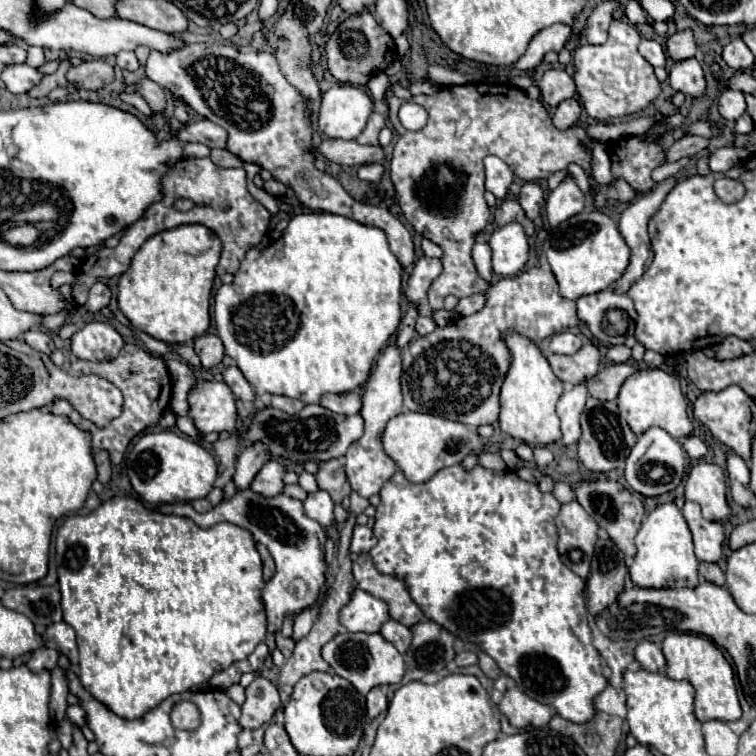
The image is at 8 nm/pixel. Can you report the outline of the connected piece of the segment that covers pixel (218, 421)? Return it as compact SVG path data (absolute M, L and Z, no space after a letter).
M198 380L188 392L188 406L188 416L194 420L198 432L234 430L236 404L226 382Z

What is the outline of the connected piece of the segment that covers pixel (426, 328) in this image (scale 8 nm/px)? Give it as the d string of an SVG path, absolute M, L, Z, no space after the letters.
M430 314L430 316L418 316L418 320L416 320L416 332L418 332L420 336L430 334L434 328L436 328L436 324L434 324L432 314Z

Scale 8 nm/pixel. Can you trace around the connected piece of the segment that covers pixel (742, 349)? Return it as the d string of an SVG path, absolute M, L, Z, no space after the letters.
M736 336L724 338L720 344L714 346L714 350L716 350L716 358L718 358L718 360L740 358L740 356L744 356L744 354L754 352L754 348L752 348L750 342L746 342L746 340L742 340L742 338L736 338Z

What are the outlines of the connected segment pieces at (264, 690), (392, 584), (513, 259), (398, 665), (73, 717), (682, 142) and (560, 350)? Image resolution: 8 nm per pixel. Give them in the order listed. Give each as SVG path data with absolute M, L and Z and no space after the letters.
M256 676L256 680L246 688L246 702L242 704L242 716L238 724L246 730L256 730L262 724L268 724L278 708L278 688L268 678Z
M360 554L354 562L354 580L360 590L370 592L376 598L382 598L390 606L392 620L412 628L424 618L422 610L414 604L414 600L410 600L410 594L406 592L402 580L378 572L370 554Z
M510 222L494 230L488 244L492 248L492 266L496 274L514 276L524 268L530 254L530 246L518 222Z
M338 634L322 648L322 658L338 676L352 682L352 686L362 694L368 694L380 684L398 684L404 676L404 656L382 634Z
M69 705L67 708L67 716L77 726L86 725L86 714L79 705Z
M686 134L682 136L678 142L674 142L674 146L666 152L666 160L676 162L684 156L696 156L700 154L704 148L708 146L708 138L704 136L694 136L694 134Z
M560 332L560 334L554 334L550 338L550 352L554 354L574 354L582 348L582 336L574 334L574 332Z

